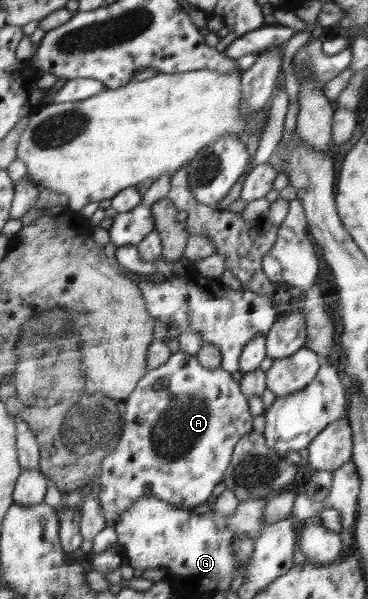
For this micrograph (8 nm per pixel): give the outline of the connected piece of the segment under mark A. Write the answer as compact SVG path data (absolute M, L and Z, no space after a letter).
M183 350L172 353L158 368L148 370L127 397L125 405L120 443L100 466L99 504L107 525L113 525L121 514L149 492L157 499L191 513L211 497L213 489L227 473L235 445L253 429L253 417L245 395L239 391L239 382L235 383L223 366L219 369L206 368L196 355Z

